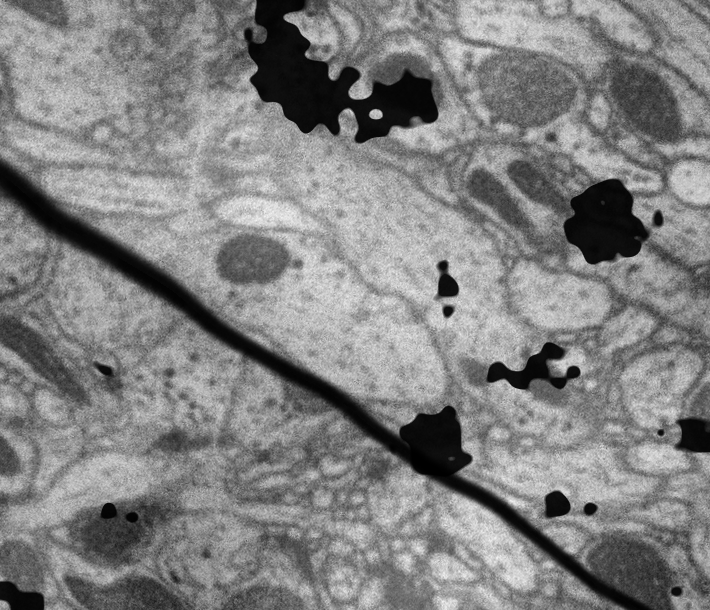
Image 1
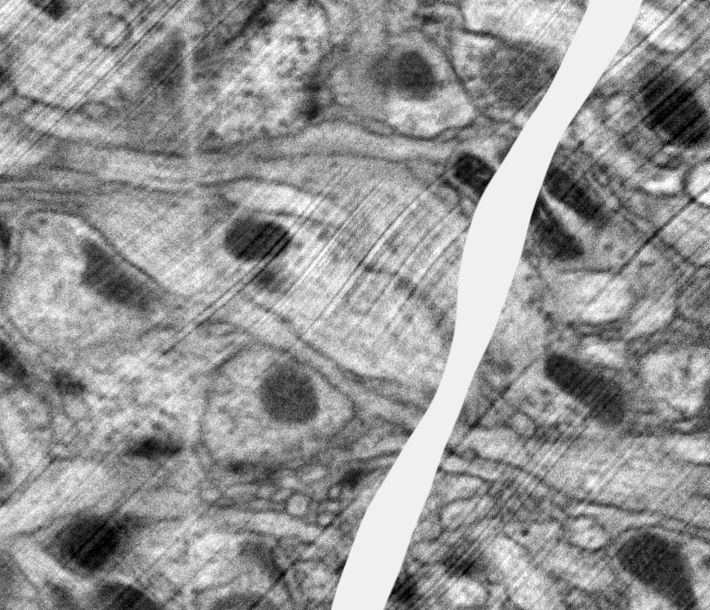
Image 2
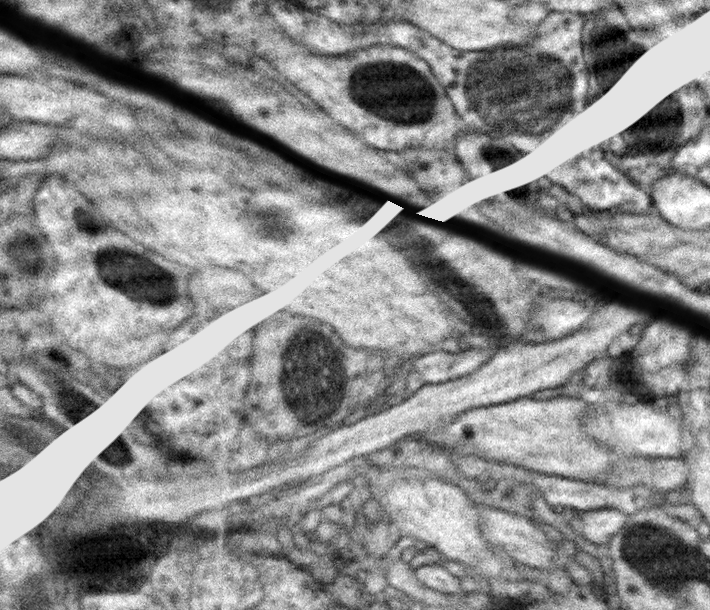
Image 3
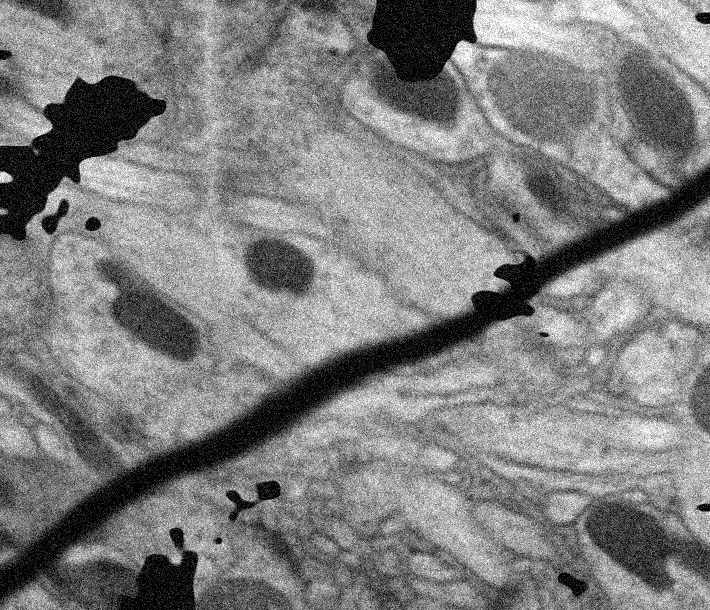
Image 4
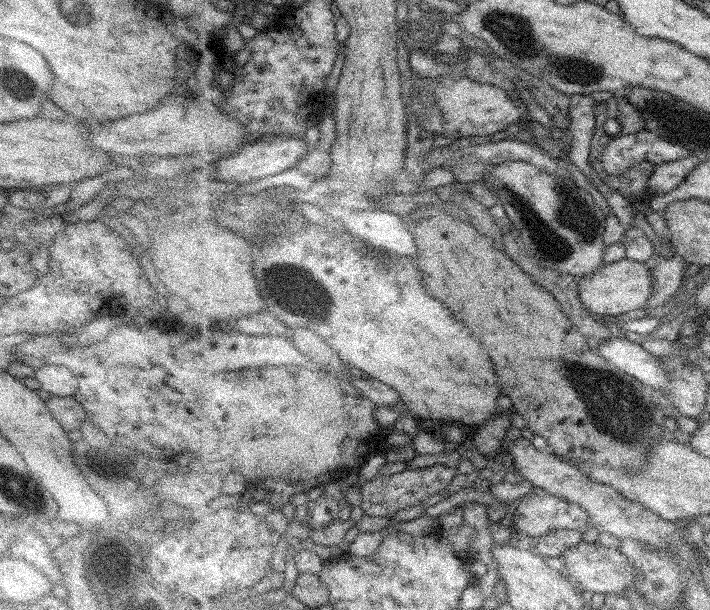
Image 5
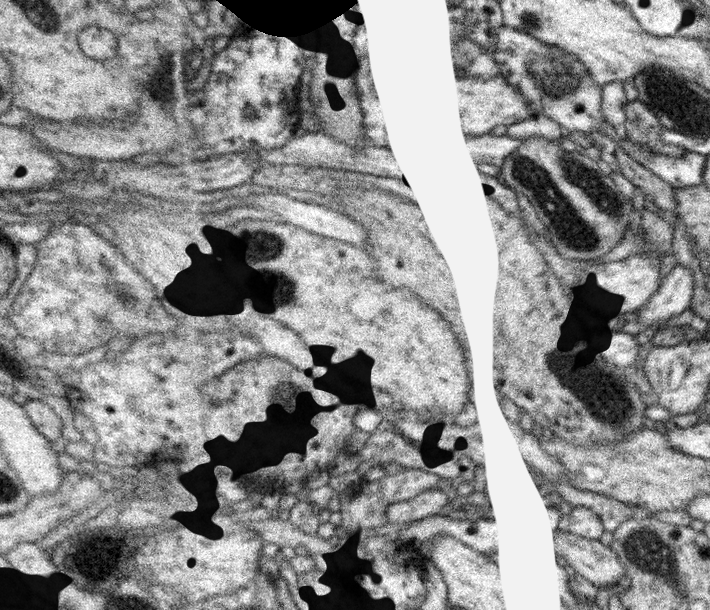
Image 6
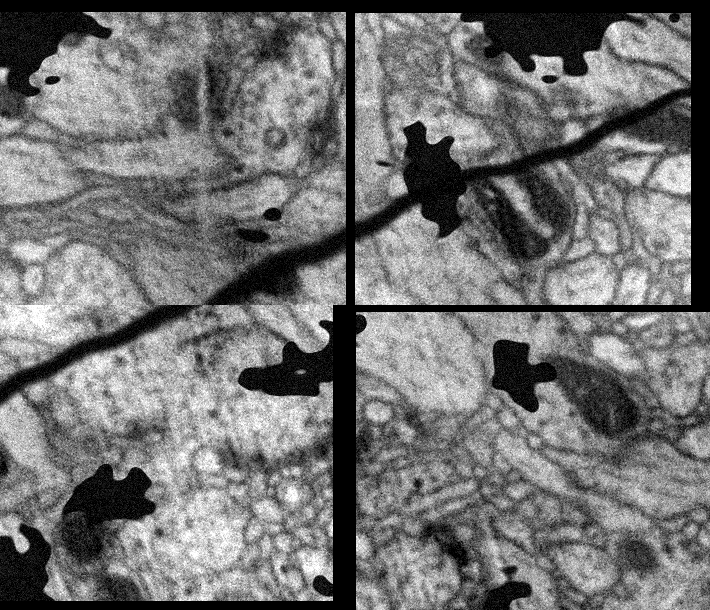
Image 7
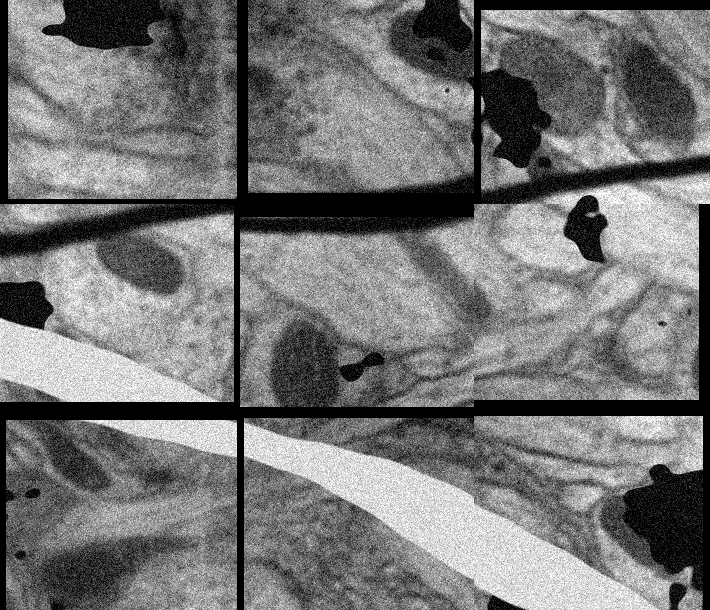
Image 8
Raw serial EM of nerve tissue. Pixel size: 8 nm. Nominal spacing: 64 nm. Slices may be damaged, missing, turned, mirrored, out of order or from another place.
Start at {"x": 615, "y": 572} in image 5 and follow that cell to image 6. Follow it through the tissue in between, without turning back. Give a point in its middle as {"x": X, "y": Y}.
{"x": 601, "y": 565}

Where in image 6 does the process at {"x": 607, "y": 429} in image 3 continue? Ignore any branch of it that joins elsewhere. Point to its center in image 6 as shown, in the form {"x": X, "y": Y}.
{"x": 703, "y": 440}

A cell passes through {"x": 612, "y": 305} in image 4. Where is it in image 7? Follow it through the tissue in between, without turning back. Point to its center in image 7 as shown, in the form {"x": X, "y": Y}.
{"x": 635, "y": 280}

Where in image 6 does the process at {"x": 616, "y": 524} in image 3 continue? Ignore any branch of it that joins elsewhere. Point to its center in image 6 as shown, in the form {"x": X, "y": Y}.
{"x": 585, "y": 522}

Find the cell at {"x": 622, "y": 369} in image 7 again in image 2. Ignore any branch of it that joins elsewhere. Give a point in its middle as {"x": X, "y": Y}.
{"x": 596, "y": 350}

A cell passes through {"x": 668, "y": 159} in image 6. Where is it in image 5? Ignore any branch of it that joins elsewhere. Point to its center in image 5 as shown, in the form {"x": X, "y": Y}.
{"x": 666, "y": 177}

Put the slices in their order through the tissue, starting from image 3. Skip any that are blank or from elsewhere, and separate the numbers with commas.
3, 8, 4, 1, 2, 6, 7, 5

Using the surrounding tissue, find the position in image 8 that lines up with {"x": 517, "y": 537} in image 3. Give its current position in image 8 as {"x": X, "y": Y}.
{"x": 507, "y": 506}

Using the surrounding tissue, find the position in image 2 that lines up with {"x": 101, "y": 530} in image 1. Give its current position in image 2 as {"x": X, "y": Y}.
{"x": 75, "y": 536}

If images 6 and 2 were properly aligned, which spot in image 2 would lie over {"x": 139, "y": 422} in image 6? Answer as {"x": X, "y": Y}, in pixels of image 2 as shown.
{"x": 131, "y": 410}

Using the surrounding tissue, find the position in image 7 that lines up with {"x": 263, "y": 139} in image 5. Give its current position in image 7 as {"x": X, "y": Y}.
{"x": 264, "y": 173}

